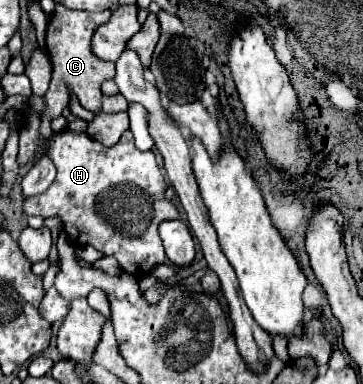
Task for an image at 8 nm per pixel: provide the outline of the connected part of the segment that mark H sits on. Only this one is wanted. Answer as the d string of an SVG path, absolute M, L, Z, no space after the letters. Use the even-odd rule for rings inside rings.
M27 108L27 122L19 136L17 162L27 164L43 150L51 156L57 168L55 182L47 192L25 200L27 216L63 216L65 232L73 246L91 244L93 248L113 256L123 272L147 274L151 268L165 262L165 252L157 226L163 220L179 218L175 204L165 200L165 180L157 166L155 154L141 152L135 146L131 130L121 140L107 148L83 132L63 132L51 140L39 138L39 118Z

